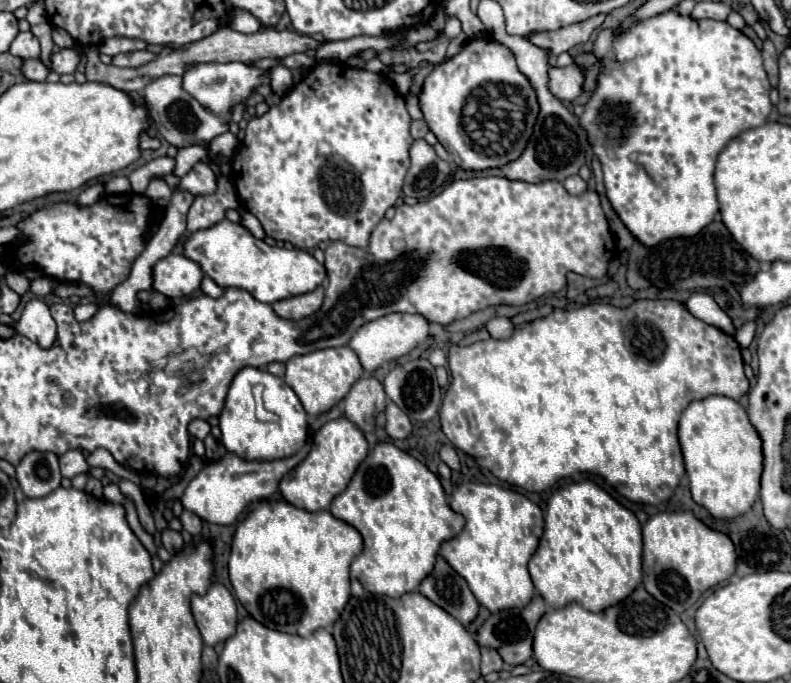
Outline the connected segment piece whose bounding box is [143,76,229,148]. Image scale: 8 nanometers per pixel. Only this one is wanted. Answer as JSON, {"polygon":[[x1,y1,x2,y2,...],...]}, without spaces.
{"polygon":[[159,76,143,90,145,104,149,108,149,116,157,128,157,132,171,144,171,146,191,146,191,144,207,144,217,134,227,132,227,122,219,116,205,112,205,108,189,94,183,92,183,78,181,76]]}

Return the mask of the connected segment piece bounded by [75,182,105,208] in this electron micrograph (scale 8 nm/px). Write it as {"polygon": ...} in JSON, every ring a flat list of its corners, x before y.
{"polygon":[[97,182,97,184,91,184,91,186,87,186,87,188,77,196,75,204,77,204,77,206,81,206,81,208,87,208,87,206,95,204,103,194,105,194,103,184,99,184,99,182]]}

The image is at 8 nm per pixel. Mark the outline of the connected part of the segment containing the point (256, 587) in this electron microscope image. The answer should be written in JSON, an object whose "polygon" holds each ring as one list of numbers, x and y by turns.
{"polygon":[[263,500,235,530,229,556,229,580,243,608,257,622,285,634,309,636,319,628,329,628,343,612,349,600,349,566,361,550,361,534,351,524,331,516,329,510,307,512,285,500]]}

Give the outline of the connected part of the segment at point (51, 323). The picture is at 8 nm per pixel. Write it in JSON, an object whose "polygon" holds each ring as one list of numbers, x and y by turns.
{"polygon":[[29,300,23,308,19,322,15,324,15,332,27,336,31,342,49,348,55,340,55,320,49,314,49,308,41,300]]}

